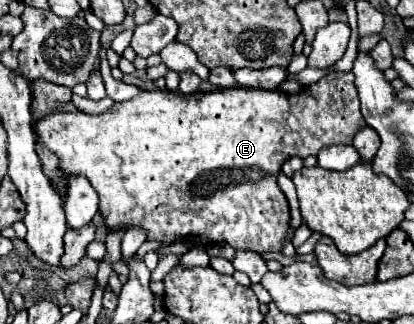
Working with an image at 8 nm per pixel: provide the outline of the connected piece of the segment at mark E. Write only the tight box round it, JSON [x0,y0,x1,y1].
[35,72,367,252]

